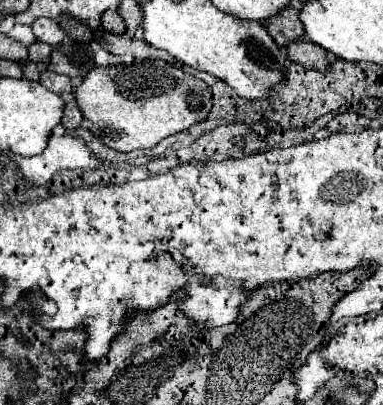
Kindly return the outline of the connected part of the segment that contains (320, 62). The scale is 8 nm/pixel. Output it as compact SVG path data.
M299 39L299 41L293 41L293 45L287 45L287 57L291 61L305 65L307 69L325 71L329 67L327 51L323 47L317 47L309 39Z

